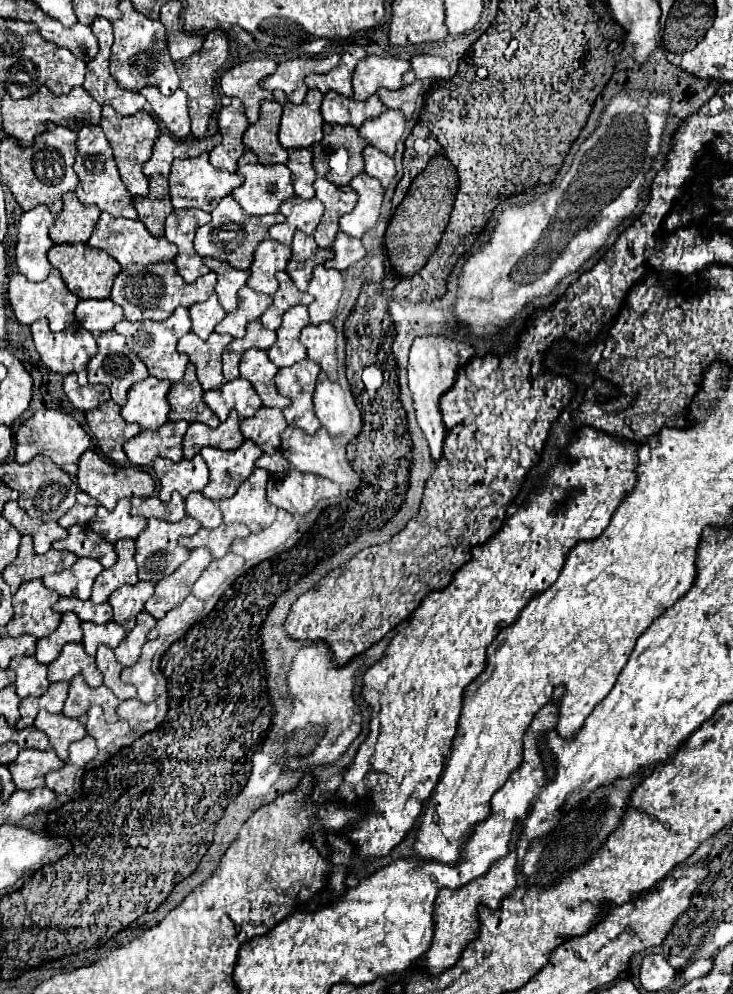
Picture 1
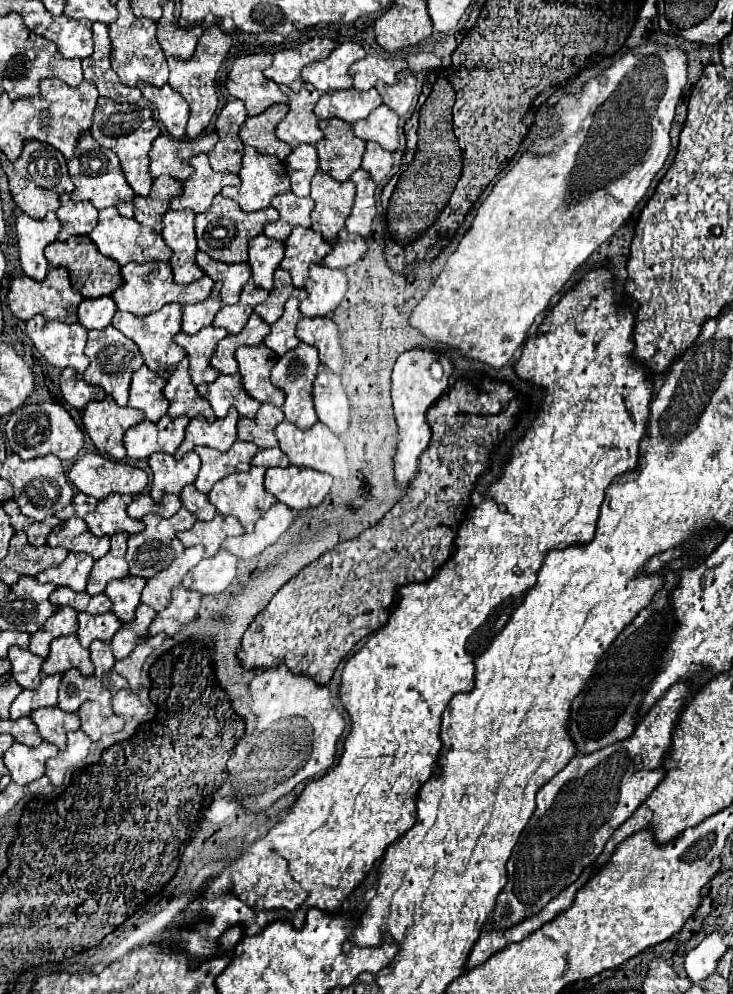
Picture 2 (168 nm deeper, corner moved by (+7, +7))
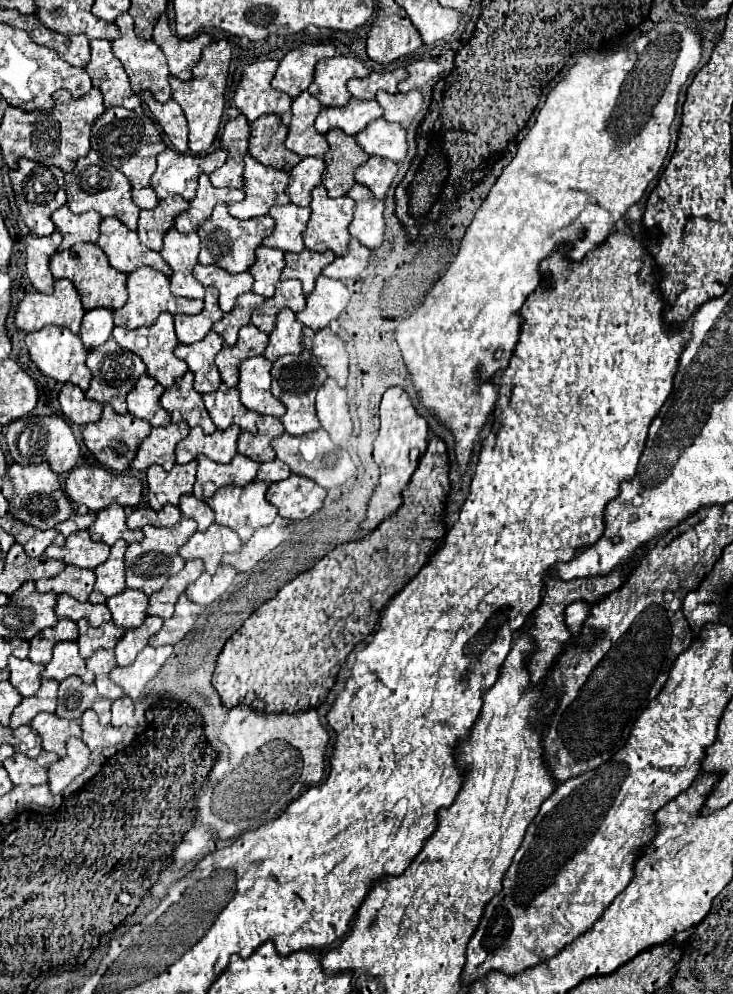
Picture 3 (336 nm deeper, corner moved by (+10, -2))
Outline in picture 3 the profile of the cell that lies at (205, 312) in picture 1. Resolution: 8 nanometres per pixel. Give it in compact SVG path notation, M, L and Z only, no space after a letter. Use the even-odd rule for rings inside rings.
M206 287L204 309L198 315L174 315L176 335L180 343L196 343L208 335L212 325L224 317L222 309L218 307L218 289Z

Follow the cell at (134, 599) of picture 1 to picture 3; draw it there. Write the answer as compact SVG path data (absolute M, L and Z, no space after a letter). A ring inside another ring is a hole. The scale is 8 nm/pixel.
M126 589L124 593L118 593L106 601L112 621L124 629L134 629L144 623L146 619L146 605L148 597L140 593L138 589Z

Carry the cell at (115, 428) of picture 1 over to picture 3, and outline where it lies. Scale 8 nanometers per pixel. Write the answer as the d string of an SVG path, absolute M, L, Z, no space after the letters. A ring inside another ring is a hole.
M104 405L104 411L102 411L102 417L98 423L88 423L82 431L82 437L84 437L84 443L86 447L90 449L90 453L100 461L104 463L108 469L120 473L124 469L128 469L130 461L134 459L136 455L136 449L140 445L140 441L150 433L150 425L130 413L126 415L118 415L114 413L114 409L110 405Z

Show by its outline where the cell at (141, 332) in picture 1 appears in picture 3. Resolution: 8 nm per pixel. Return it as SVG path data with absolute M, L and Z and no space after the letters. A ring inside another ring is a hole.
M162 313L154 325L150 327L138 327L138 329L128 329L128 327L114 327L112 337L128 351L136 353L148 367L148 375L152 379L156 379L160 385L170 387L178 377L182 377L188 369L188 365L184 361L180 361L178 357L174 357L174 347L178 345L176 333L174 333L174 317L170 313Z

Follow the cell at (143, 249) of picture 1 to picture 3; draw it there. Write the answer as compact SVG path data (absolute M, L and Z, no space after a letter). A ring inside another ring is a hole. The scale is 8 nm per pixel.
M116 217L102 219L98 247L106 253L110 265L122 273L130 273L142 265L150 265L164 275L172 273L170 265L166 265L160 253L146 249L146 245L140 243L136 231L130 231Z

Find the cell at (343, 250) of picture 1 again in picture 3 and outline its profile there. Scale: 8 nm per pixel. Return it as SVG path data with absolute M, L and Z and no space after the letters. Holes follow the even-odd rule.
M352 239L348 243L348 253L336 257L326 269L324 275L332 277L332 279L340 279L346 281L350 277L356 277L370 261L370 249L364 247L362 243L358 243L356 239Z

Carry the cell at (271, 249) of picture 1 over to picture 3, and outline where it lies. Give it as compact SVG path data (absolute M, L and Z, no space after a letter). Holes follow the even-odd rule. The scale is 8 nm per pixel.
M260 245L254 255L256 261L248 269L250 275L254 277L252 291L262 297L274 297L274 285L284 269L284 253L280 249L270 249Z

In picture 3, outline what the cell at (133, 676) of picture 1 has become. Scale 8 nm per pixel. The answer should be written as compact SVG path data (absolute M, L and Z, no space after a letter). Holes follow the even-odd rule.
M162 645L162 647L144 647L136 661L128 667L116 667L110 673L110 679L124 689L126 695L130 695L134 701L140 699L146 683L160 671L164 661L170 657L172 645Z

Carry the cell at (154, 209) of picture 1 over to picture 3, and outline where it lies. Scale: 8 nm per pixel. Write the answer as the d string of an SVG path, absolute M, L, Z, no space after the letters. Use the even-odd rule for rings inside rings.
M174 195L174 197L166 197L160 199L156 209L150 211L140 211L140 219L138 219L138 237L140 241L152 249L152 251L160 251L162 249L162 237L164 233L172 227L172 221L178 213L188 209L188 201Z

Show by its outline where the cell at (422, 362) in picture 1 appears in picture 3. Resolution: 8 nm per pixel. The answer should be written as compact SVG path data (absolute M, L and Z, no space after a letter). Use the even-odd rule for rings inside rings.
M400 387L386 389L382 403L380 403L380 435L374 441L374 461L380 467L380 483L370 499L368 515L362 523L362 529L374 529L390 517L402 503L402 491L408 485L412 473L416 471L416 465L420 457L426 453L428 445L428 421L418 413L418 409L412 405L408 393Z

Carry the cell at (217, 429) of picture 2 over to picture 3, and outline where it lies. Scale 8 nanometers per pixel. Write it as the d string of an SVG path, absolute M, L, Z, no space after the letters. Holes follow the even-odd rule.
M232 425L224 431L214 431L214 435L206 435L200 427L190 429L188 437L182 439L176 447L176 463L188 463L198 455L206 455L216 463L230 463L236 455L236 437L240 435L240 427Z

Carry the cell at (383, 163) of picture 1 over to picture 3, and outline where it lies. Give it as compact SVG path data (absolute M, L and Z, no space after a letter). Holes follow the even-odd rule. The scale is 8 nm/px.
M370 157L356 169L356 181L366 185L378 199L386 197L386 191L396 177L396 163L384 157Z

